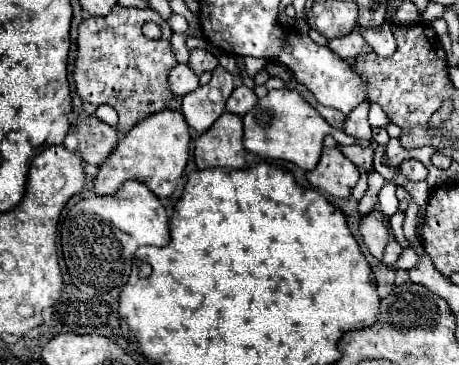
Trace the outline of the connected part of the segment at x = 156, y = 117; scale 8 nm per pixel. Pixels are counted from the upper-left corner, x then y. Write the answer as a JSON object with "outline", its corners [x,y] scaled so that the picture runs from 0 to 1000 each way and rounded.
{"outline":[[[359,293],[359,304],[342,304],[325,321],[316,321],[307,337],[298,337],[277,370],[268,370],[255,386],[255,403],[246,408],[246,419],[229,436],[229,447],[220,447],[220,458],[211,463],[211,479],[203,490],[203,523],[211,534],[246,534],[272,496],[303,496],[303,501],[316,501],[346,545],[368,540],[377,529],[390,485],[403,468],[403,452],[412,436],[412,386],[416,386],[412,342],[390,304]]]}

